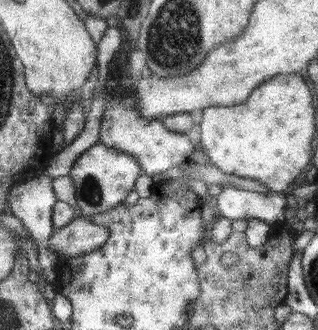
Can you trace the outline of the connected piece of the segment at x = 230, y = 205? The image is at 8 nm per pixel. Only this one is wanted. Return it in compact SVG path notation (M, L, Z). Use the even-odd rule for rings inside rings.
M231 185L222 186L222 190L214 196L213 206L217 216L226 219L259 219L272 227L283 223L286 194L283 192L248 191Z

